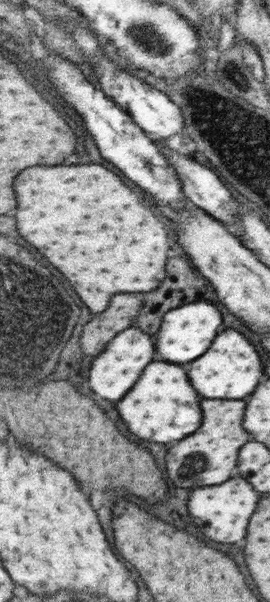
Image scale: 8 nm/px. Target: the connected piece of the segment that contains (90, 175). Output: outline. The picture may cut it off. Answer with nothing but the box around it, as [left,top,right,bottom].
[18,164,174,312]

